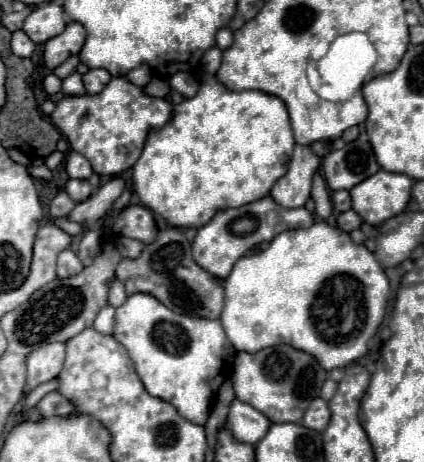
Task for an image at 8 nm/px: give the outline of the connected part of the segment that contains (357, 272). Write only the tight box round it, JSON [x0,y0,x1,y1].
[221,222,389,372]

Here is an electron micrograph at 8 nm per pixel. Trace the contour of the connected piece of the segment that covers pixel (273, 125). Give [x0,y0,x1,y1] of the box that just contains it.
[133,72,295,228]

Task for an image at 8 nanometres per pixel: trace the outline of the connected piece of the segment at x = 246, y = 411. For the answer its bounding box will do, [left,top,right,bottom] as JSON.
[227,398,271,444]

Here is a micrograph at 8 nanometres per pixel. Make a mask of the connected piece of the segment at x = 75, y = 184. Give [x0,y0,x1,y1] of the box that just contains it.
[65,180,93,202]

